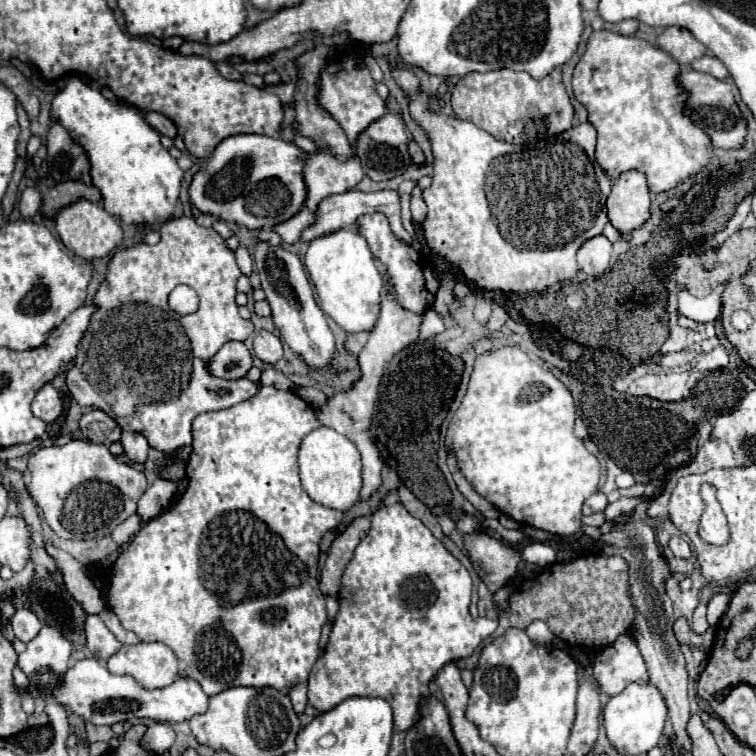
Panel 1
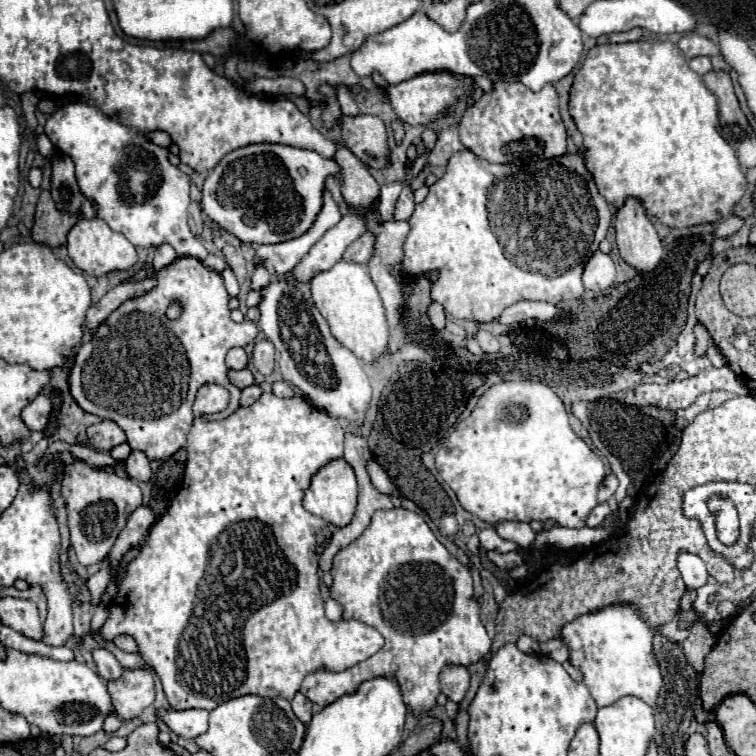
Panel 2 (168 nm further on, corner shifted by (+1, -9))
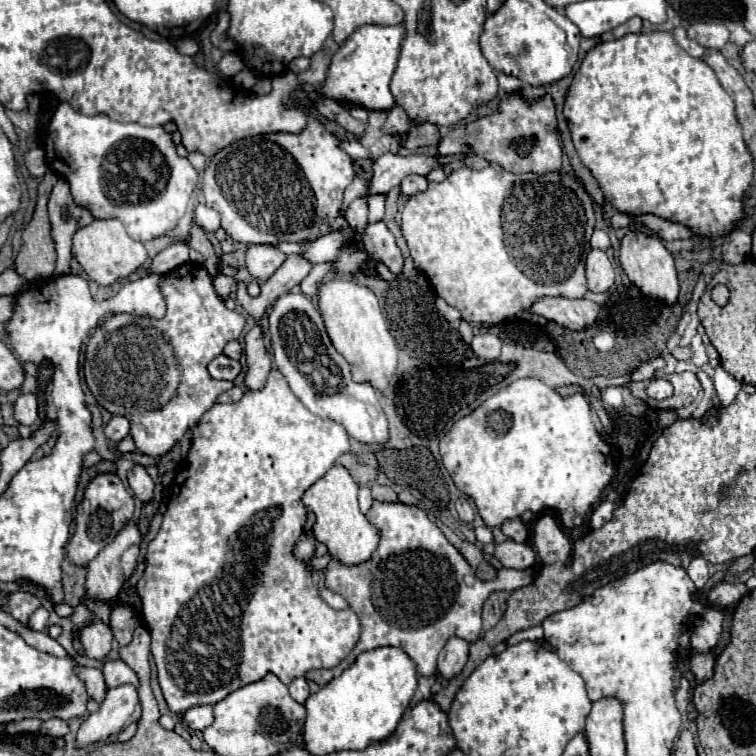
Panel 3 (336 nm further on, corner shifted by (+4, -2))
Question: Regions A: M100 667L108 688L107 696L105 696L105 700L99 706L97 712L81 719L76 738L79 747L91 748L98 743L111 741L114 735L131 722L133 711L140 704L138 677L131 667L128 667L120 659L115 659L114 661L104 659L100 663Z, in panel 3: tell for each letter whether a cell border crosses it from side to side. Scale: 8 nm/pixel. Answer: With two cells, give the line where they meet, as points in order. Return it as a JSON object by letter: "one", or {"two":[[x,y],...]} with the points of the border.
{"A":{"two":[[108,688],[125,683],[131,683],[137,688]]}}

